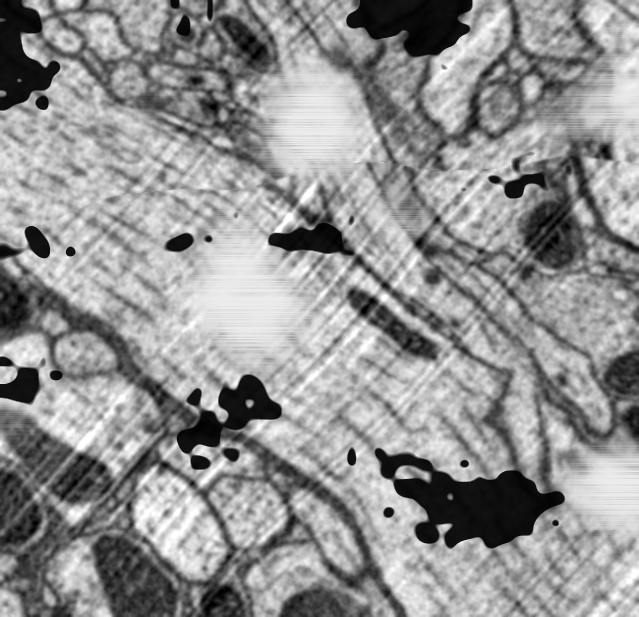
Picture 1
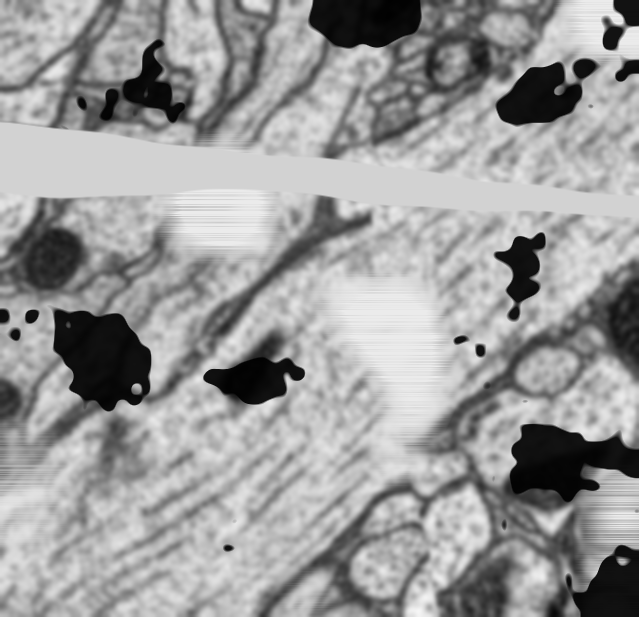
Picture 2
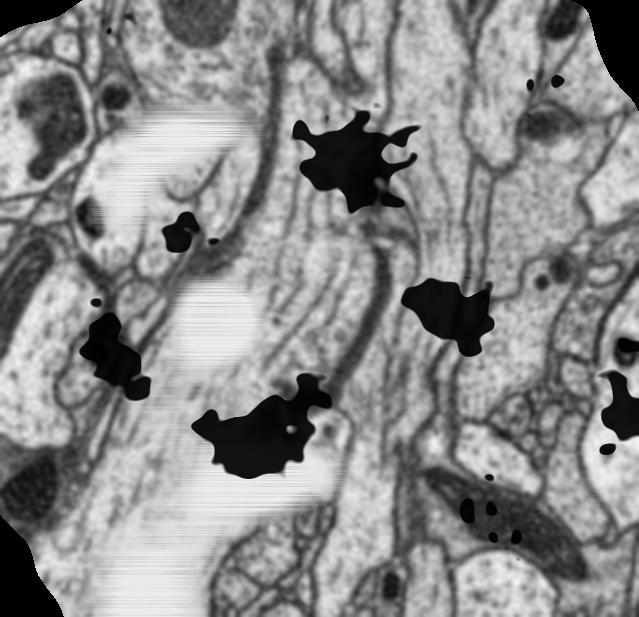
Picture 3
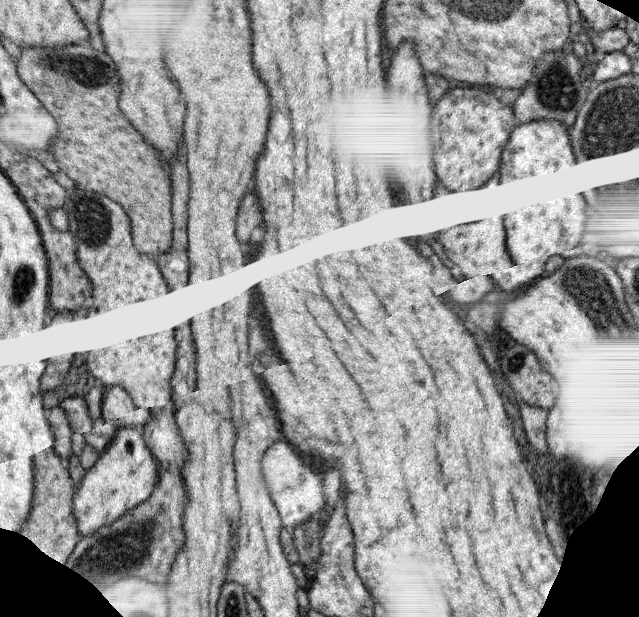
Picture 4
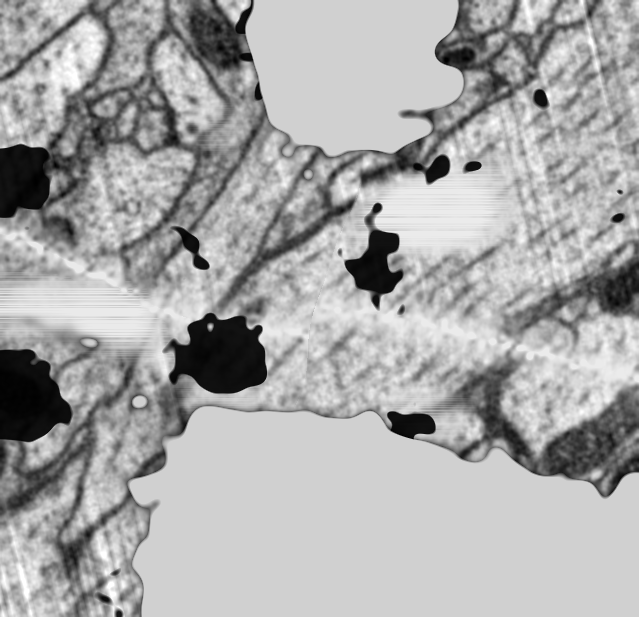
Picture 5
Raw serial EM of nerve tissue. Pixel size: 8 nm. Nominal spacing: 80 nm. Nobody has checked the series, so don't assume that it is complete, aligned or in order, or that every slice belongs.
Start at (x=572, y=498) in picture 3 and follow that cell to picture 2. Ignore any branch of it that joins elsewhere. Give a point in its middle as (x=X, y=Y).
(x=127, y=49)

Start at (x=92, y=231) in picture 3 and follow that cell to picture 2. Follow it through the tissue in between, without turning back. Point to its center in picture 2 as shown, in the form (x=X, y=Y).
(x=458, y=525)

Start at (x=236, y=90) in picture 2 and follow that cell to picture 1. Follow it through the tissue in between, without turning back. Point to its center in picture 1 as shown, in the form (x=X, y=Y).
(x=415, y=149)

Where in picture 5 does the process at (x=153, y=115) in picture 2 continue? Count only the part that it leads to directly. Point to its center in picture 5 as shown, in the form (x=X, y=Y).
(x=153, y=130)

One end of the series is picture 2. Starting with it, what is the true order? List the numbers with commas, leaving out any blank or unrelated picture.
2, 1, 5, 4, 3

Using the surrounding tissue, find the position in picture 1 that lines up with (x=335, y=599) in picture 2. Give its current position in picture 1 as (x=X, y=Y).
(x=296, y=541)

